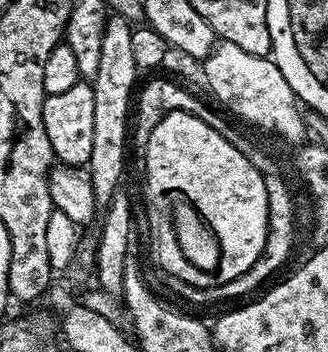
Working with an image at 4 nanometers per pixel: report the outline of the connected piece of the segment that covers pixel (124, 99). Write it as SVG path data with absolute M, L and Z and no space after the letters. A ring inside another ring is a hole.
M121 16L107 17L104 36L100 40L100 64L92 76L96 112L92 123L92 156L88 163L88 173L94 189L94 201L98 204L109 202L120 186L118 181L121 180L122 169L126 166L128 119L132 114L132 95L136 90L134 81L138 77L140 71L132 57L131 23Z

